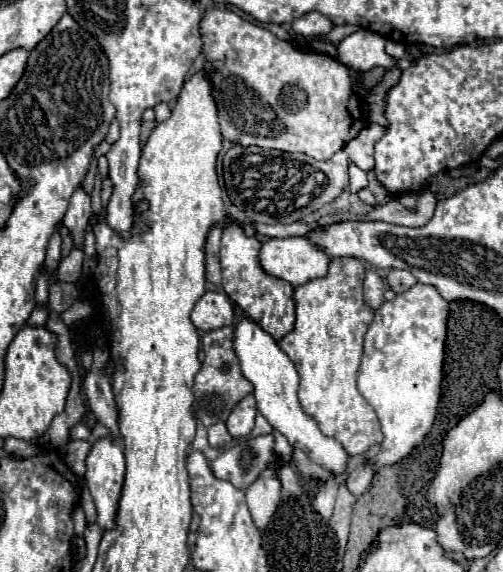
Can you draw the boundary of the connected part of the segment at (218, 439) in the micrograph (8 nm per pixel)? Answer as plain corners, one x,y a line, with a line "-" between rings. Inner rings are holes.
217,422
217,424
209,426
207,432
209,432
209,444
213,448
223,448
227,442
231,442
231,436
229,436
229,432
227,432
223,422

